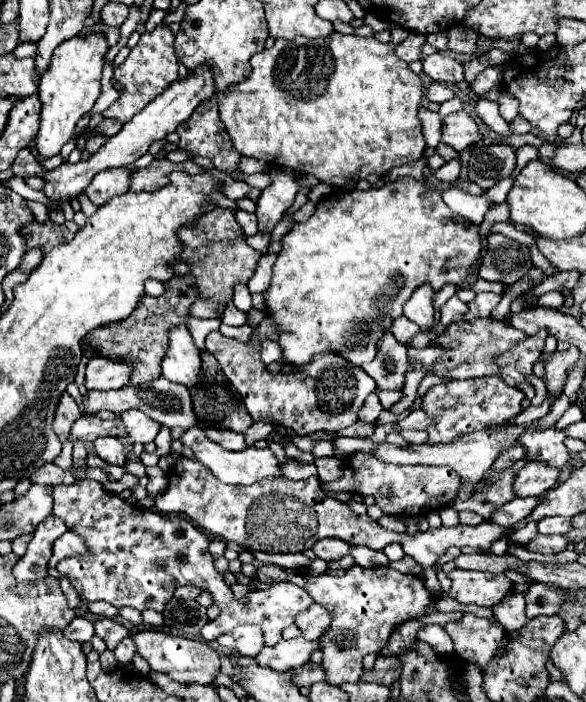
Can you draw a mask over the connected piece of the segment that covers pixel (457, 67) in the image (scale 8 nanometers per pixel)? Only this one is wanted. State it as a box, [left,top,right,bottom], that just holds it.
[423,53,463,83]

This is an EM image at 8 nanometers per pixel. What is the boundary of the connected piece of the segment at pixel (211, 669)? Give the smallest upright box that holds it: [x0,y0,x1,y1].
[133,629,219,685]

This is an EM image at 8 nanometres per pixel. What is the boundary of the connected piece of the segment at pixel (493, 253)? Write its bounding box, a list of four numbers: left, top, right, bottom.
[479,235,531,285]

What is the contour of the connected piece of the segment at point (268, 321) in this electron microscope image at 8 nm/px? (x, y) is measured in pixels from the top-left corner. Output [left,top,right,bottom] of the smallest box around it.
[205,315,375,435]

